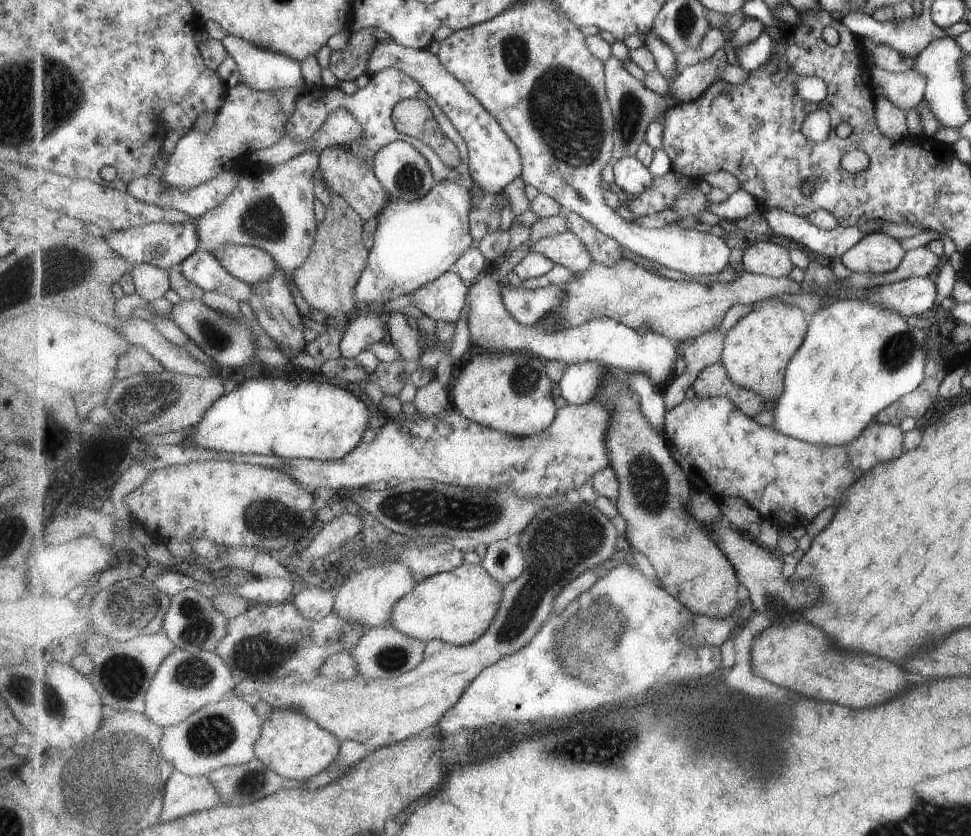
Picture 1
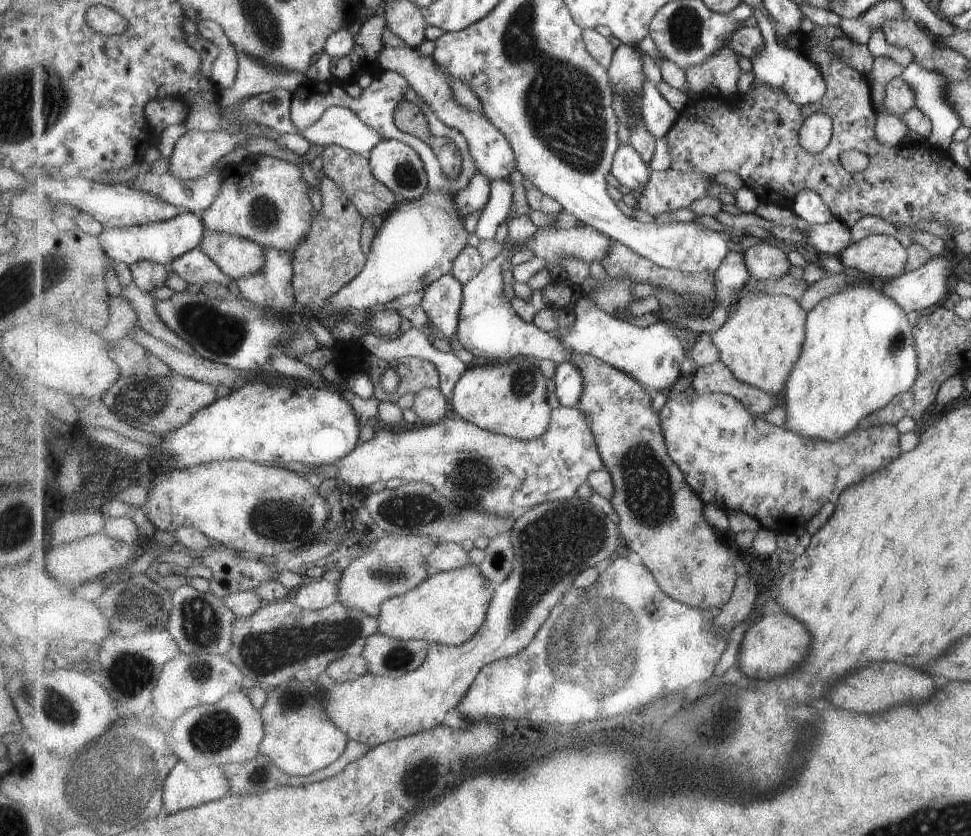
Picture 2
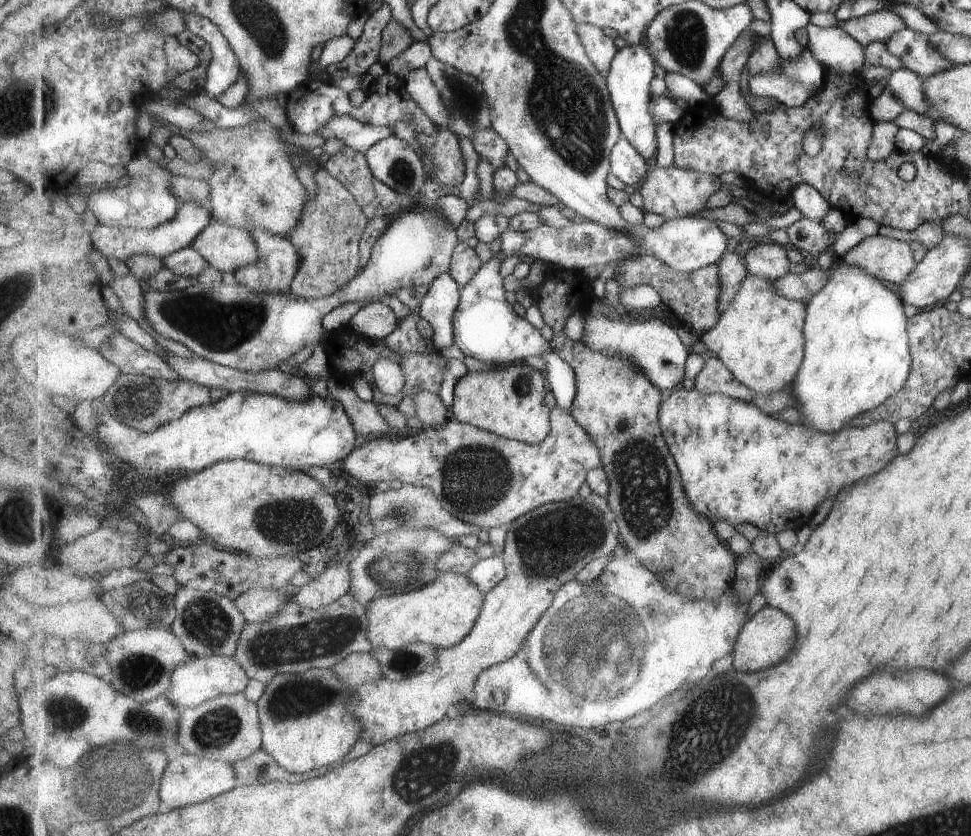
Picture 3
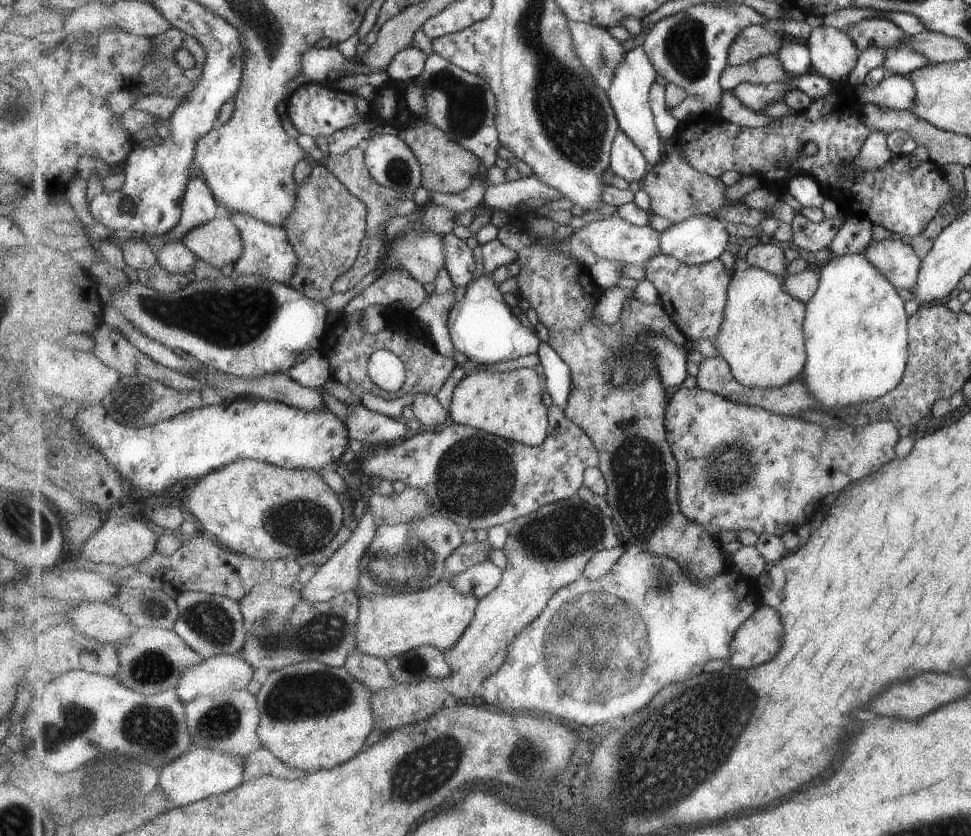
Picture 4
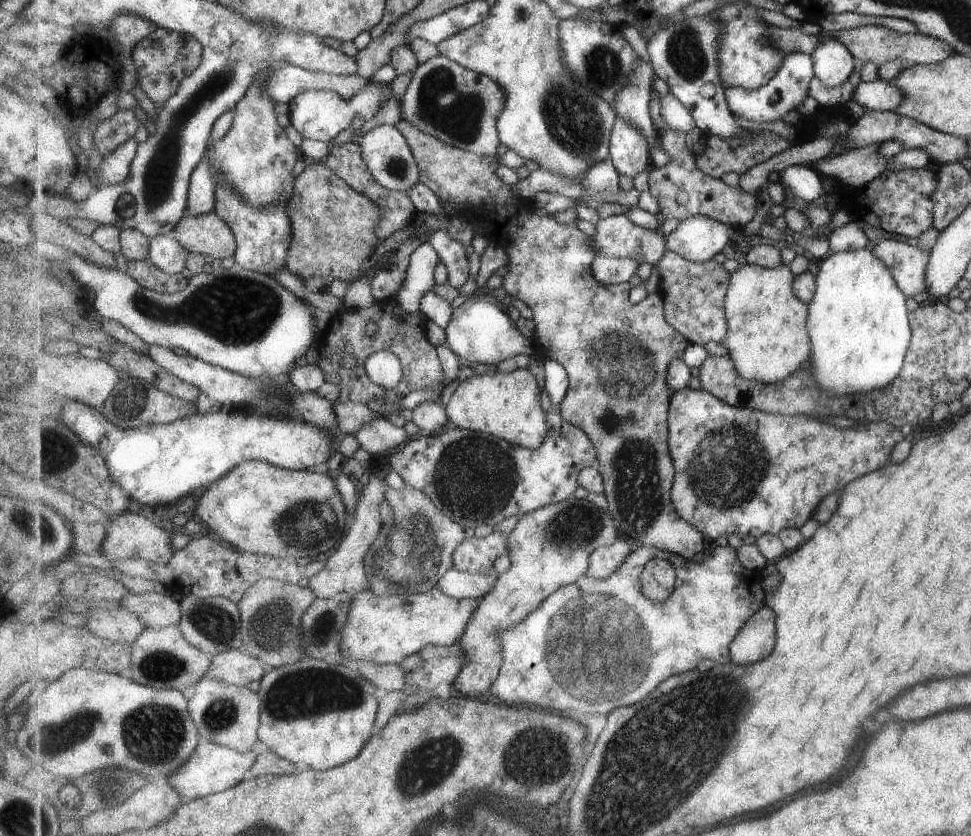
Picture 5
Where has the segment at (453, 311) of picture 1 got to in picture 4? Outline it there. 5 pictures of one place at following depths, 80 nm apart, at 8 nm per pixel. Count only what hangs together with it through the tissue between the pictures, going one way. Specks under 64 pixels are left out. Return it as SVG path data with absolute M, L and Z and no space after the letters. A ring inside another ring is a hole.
M445 267L439 270L434 284L436 289L430 294L427 304L413 310L412 315L430 328L431 341L436 351L445 358L453 358L457 350L451 340L447 322L451 310L457 304L457 289Z

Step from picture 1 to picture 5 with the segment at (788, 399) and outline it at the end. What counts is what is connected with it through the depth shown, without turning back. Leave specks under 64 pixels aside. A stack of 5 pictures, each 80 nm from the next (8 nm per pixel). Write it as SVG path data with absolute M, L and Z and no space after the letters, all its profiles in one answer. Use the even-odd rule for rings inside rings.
M867 248L829 254L820 263L817 292L809 306L809 334L812 340L813 374L821 388L831 396L865 394L888 386L903 370L911 338L905 298L899 292L896 278L883 261Z

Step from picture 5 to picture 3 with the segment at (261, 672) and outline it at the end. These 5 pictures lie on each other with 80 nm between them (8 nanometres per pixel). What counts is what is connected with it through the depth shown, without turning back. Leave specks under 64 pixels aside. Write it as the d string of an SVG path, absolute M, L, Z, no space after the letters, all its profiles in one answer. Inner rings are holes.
M226 655L193 657L173 672L172 683L164 692L164 696L182 714L187 708L197 708L206 700L217 698L219 695L243 692L249 684L249 679L247 670L234 657Z

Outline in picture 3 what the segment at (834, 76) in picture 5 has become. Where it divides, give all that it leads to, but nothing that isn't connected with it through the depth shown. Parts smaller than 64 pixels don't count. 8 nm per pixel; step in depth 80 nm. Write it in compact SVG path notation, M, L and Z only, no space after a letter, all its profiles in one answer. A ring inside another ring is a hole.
M807 24L807 45L809 52L827 72L837 70L841 74L856 74L863 66L861 47L849 34L837 26L822 28Z

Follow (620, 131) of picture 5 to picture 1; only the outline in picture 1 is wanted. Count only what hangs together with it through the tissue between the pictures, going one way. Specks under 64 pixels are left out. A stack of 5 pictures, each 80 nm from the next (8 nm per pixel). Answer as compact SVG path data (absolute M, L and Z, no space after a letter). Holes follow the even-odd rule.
M637 155L626 156L614 164L616 184L634 198L643 194L654 181L650 167L645 166Z

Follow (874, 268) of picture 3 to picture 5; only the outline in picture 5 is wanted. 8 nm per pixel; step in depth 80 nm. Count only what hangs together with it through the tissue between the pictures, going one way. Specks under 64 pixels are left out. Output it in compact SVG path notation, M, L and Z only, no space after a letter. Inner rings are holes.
M881 239L874 244L872 252L888 266L905 296L912 297L927 292L926 269L931 252L925 252L923 248L904 241L891 239Z

